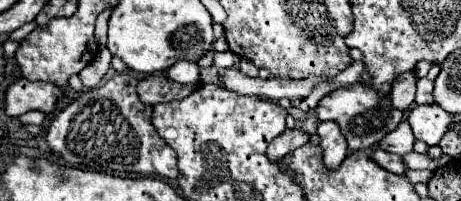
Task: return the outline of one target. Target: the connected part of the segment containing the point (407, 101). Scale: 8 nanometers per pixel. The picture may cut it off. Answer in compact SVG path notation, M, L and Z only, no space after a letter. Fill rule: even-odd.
M414 72L400 74L390 92L392 106L402 112L408 110L414 104L414 92L416 92L416 74Z

